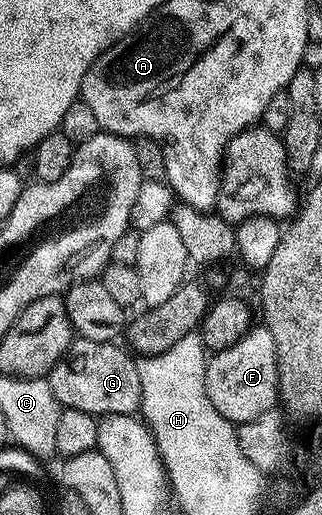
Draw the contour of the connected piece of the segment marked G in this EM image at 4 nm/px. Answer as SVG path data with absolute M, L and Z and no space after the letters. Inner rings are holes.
M78 337L57 365L50 368L49 381L56 401L63 407L80 409L84 413L103 415L133 415L141 408L142 390L135 356L117 342L97 343Z

